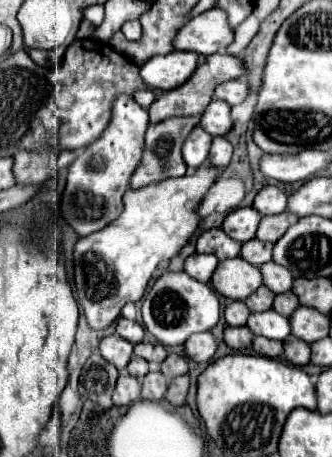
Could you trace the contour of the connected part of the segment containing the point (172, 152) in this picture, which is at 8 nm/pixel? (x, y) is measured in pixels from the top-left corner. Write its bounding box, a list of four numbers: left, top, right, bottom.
[131,116,199,188]

